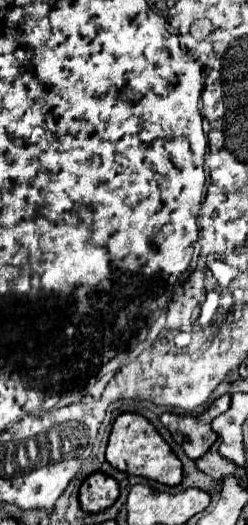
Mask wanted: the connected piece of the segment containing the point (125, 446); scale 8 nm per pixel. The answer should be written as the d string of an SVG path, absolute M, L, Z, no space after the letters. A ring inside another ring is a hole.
M138 413L118 415L118 419L112 427L112 433L110 433L106 459L112 467L118 467L118 471L126 471L128 475L140 475L140 477L154 479L154 481L160 481L170 487L174 487L182 481L180 459L172 453L170 445L158 435L156 427L146 417L142 417Z

